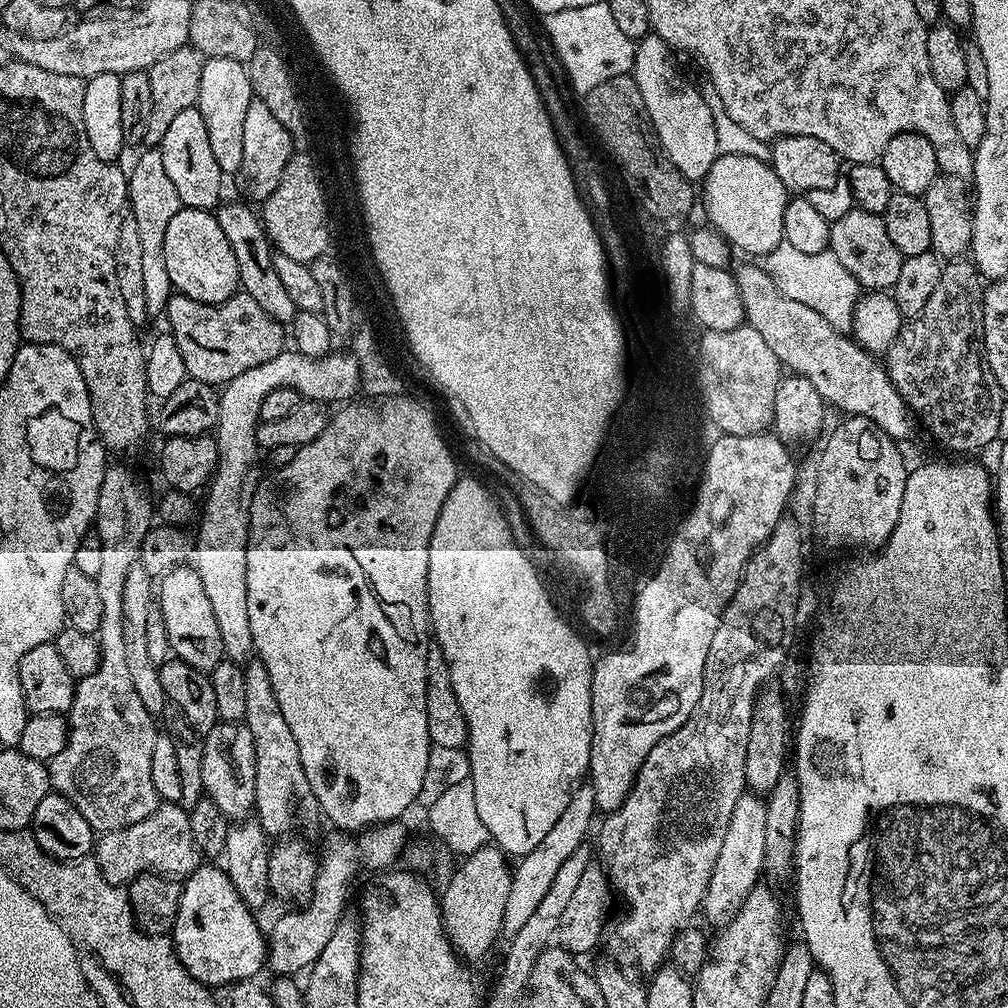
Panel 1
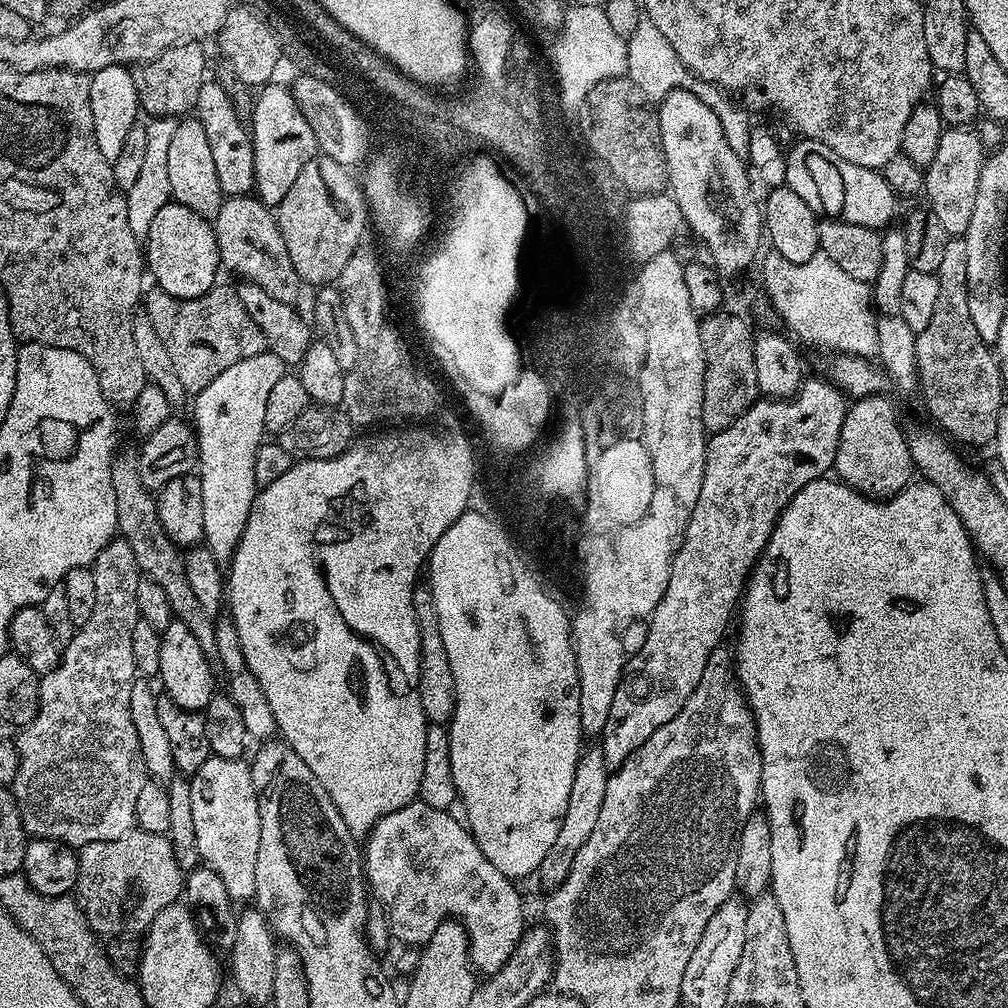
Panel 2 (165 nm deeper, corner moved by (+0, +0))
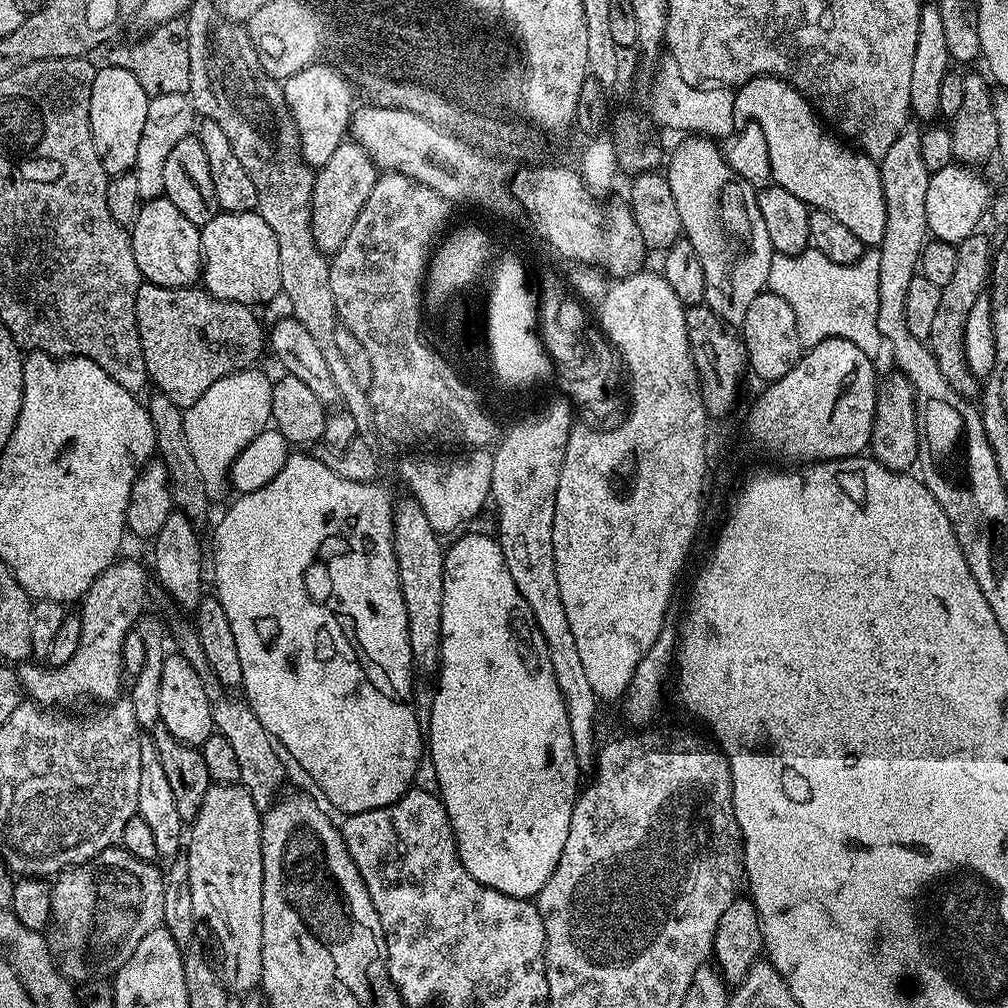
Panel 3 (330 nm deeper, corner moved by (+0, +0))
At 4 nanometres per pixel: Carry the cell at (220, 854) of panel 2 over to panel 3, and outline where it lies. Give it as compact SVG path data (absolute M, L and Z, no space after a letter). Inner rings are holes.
M213 783L212 787L206 790L206 798L202 798L202 806L198 814L190 822L192 837L186 840L186 857L189 862L190 891L193 899L194 916L197 921L202 922L212 931L212 940L216 943L216 952L220 955L218 959L218 971L224 980L224 985L228 987L229 993L248 992L253 987L259 985L260 975L262 974L262 838L260 837L260 822L262 819L261 809L256 807L254 798L244 789L243 784L218 784Z

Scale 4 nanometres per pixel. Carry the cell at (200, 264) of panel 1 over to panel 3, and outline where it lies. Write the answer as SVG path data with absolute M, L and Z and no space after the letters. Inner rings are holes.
M163 195L156 200L145 200L138 210L138 218L130 226L132 249L134 250L134 262L138 262L138 270L141 277L147 283L166 286L167 288L191 288L201 279L204 255L200 249L200 228L174 202L170 202Z

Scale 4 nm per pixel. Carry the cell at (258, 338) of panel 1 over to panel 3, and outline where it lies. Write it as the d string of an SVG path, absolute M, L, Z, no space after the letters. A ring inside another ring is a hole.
M147 282L141 283L136 299L136 325L142 342L142 358L146 358L146 370L149 381L155 391L166 394L170 402L174 402L186 410L218 378L226 378L244 368L251 368L257 363L260 351L266 348L266 332L260 329L260 320L255 316L253 309L246 304L226 302L222 298L214 298L200 286L191 288L167 288Z

